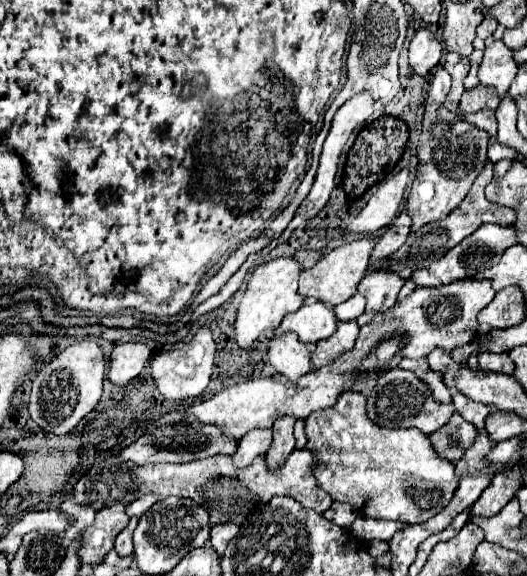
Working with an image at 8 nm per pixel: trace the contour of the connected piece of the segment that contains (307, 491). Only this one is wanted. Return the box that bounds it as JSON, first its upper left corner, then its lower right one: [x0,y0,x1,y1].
[73,450,331,524]

